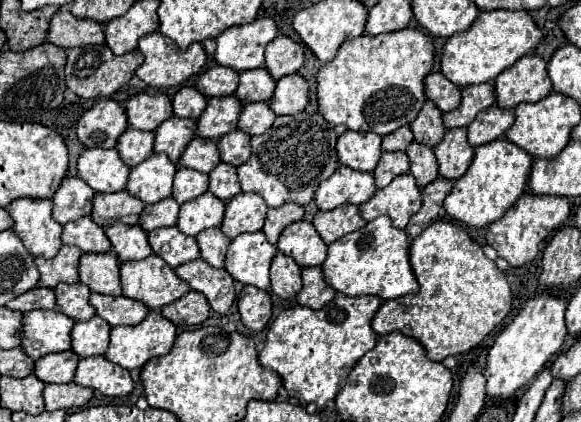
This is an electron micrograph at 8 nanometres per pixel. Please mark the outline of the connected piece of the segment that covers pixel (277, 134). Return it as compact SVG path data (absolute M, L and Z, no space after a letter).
M299 112L293 116L277 116L269 132L251 136L251 158L237 168L243 192L257 192L267 206L283 206L285 202L309 204L321 180L337 170L337 134L319 112Z

